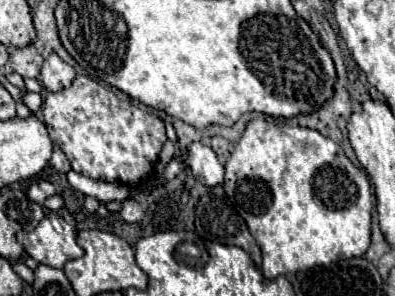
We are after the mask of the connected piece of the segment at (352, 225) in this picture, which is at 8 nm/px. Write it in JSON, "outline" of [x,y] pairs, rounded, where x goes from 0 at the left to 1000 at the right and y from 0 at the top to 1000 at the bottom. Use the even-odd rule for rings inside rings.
{"outline":[[[671,399],[630,405],[610,473],[595,486],[570,554],[565,628],[661,838],[661,919],[676,946],[797,899],[828,899],[863,872],[919,865],[934,838],[944,689],[929,588],[889,554],[858,486],[787,432],[696,419]]]}

